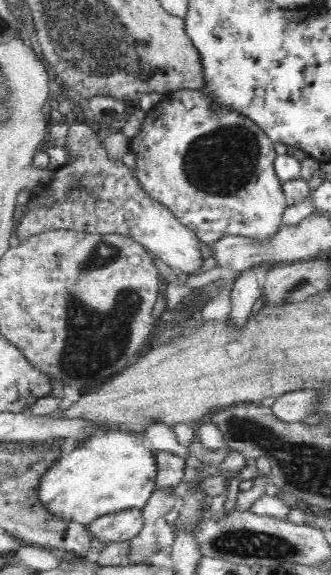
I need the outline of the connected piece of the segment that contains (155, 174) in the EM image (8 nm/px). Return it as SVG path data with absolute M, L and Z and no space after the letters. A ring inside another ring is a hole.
M183 88L161 96L160 102L153 109L146 112L145 122L141 132L131 140L130 150L135 155L136 164L138 167L139 185L143 187L145 193L150 196L155 202L160 202L166 206L174 215L175 218L189 230L192 230L197 238L207 244L215 244L221 238L227 236L244 236L255 239L266 239L282 225L282 215L287 208L286 198L283 191L282 181L278 178L275 171L275 160L277 152L275 152L275 143L270 140L270 137L261 130L261 128L253 121L240 114L239 111L232 110L221 103L217 102L217 97L212 100L207 93L202 89Z

